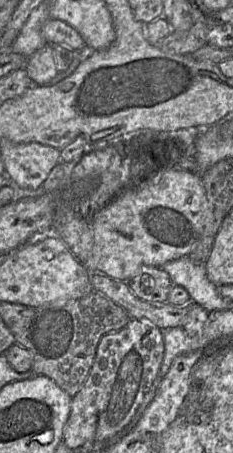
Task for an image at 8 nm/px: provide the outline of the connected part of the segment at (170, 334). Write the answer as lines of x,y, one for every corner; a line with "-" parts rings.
182,327
161,329
164,339
164,356
154,382
155,392
169,371
173,361
180,355
191,353
207,346
207,331
200,336
188,336

